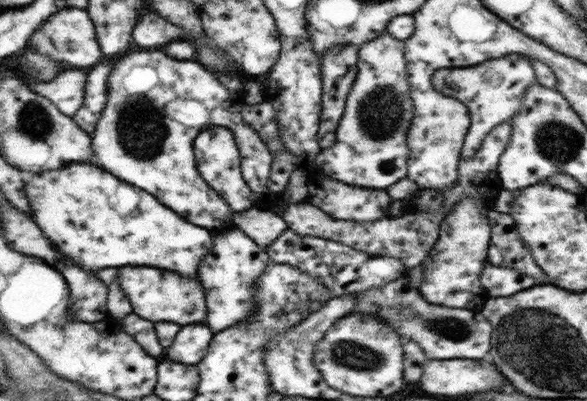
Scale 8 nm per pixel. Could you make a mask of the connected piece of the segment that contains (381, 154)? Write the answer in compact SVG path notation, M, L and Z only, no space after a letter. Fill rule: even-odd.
M386 29L360 46L358 74L336 129L336 143L321 149L315 158L318 174L348 186L385 191L407 177L410 147L406 138L414 118L414 103L410 97L410 81L406 79L404 48L406 43L392 37Z

